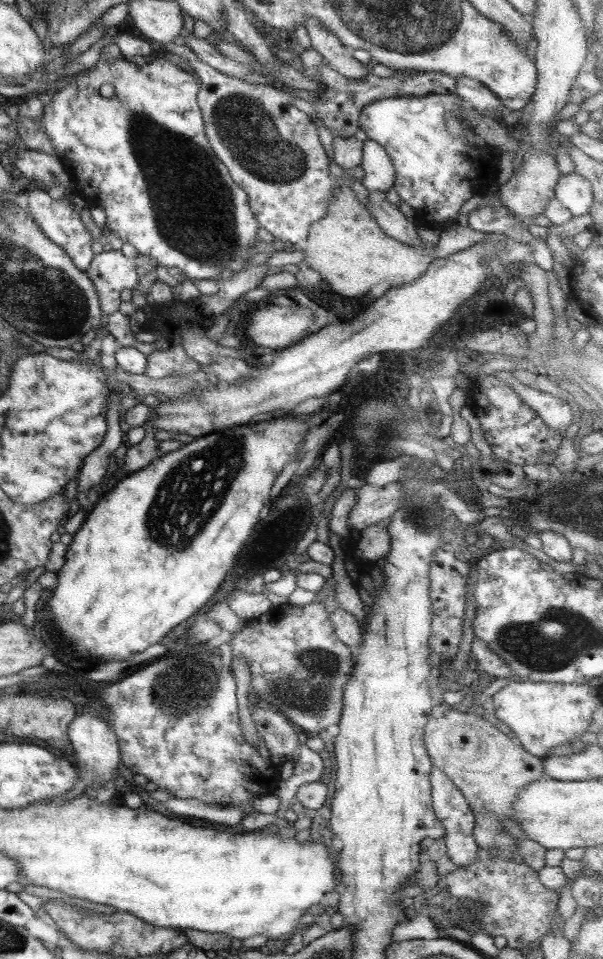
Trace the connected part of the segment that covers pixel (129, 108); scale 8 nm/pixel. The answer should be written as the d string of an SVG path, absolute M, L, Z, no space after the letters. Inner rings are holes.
M98 56L92 67L75 74L75 80L65 84L61 90L57 90L51 95L51 100L43 105L40 118L40 130L49 138L51 148L58 159L62 162L64 171L69 175L70 182L73 182L73 189L67 194L77 194L81 200L86 202L86 206L101 206L105 212L104 230L121 242L128 242L135 247L139 255L150 256L156 266L167 266L183 272L189 280L203 280L204 278L215 280L217 287L218 279L229 277L239 269L249 258L246 252L248 244L255 238L255 231L259 228L255 217L253 217L247 204L245 192L241 190L232 180L224 164L221 164L209 146L204 133L202 114L197 104L197 94L200 82L190 71L180 70L179 67L161 60L161 58L151 59L143 65L135 65L129 59L121 58L106 59ZM102 84L113 86L113 95L104 98L99 95L99 87Z

